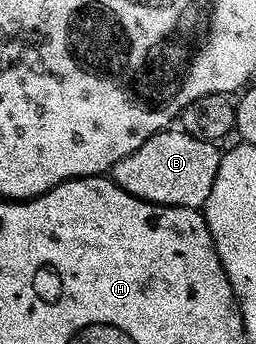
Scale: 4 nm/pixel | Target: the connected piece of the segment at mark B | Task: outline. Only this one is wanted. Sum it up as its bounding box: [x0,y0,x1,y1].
[110,129,221,208]

